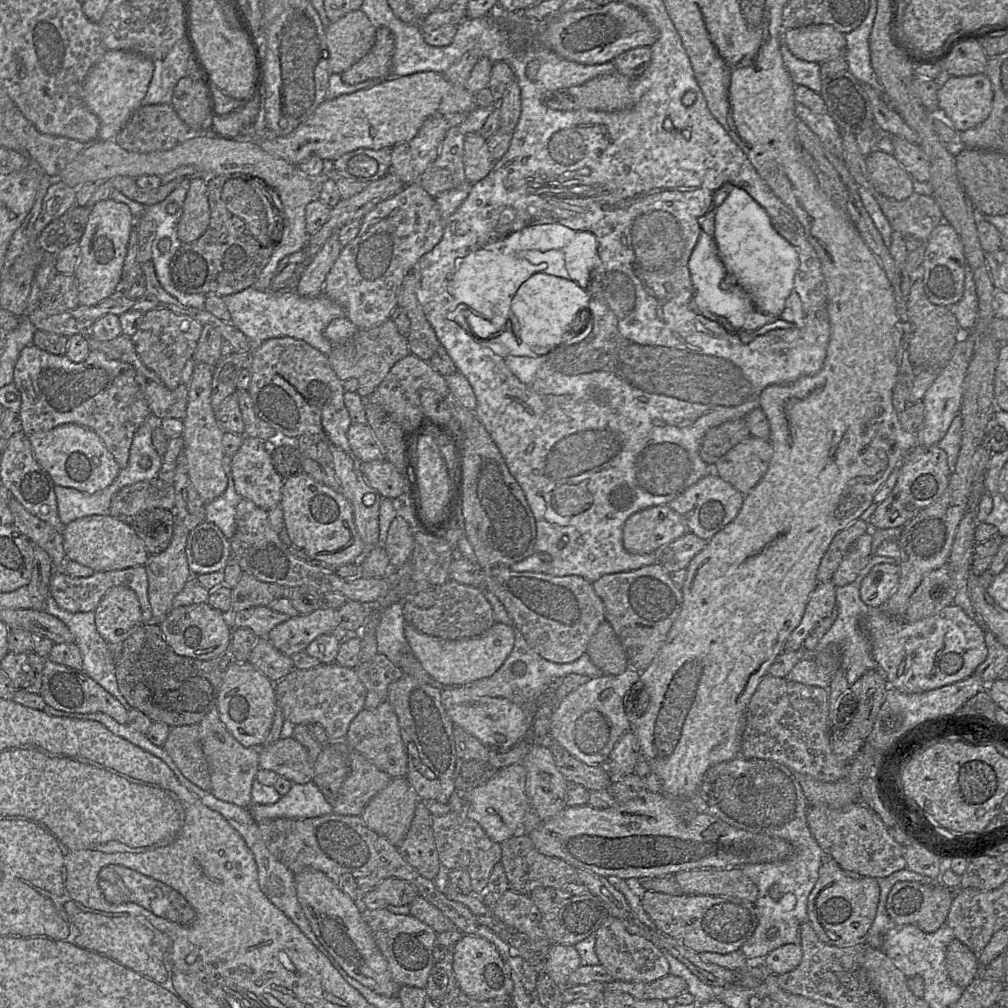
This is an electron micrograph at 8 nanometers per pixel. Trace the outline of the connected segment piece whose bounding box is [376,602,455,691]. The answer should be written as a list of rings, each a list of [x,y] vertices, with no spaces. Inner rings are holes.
[[[397,602],[380,613],[376,629],[377,653],[385,655],[394,665],[405,670],[421,682],[439,690],[455,686],[445,686],[425,671],[410,649],[404,633],[405,620],[403,602]]]

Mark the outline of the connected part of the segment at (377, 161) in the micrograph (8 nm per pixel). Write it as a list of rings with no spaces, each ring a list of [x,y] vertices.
[[[383,148],[380,150],[357,149],[348,152],[333,161],[334,177],[341,176],[355,182],[371,183],[382,178],[389,171],[391,165],[392,148]]]

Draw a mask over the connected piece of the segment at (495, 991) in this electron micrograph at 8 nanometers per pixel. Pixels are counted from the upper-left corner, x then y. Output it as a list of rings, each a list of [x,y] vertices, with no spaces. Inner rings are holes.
[[[464,934],[454,945],[452,952],[453,972],[457,985],[464,994],[480,1001],[511,995],[513,982],[509,967],[491,942],[479,936]]]

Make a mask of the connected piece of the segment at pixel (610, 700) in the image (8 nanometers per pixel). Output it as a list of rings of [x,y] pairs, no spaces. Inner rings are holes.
[[[628,666],[618,675],[602,675],[591,678],[588,682],[580,685],[570,692],[555,708],[550,722],[549,734],[571,755],[589,766],[606,766],[608,757],[618,740],[631,730],[631,723],[628,720],[627,694],[633,684],[640,679],[641,672]],[[596,710],[600,712],[609,722],[610,736],[607,744],[602,750],[595,754],[583,753],[575,743],[574,729],[576,720],[586,711]]]

